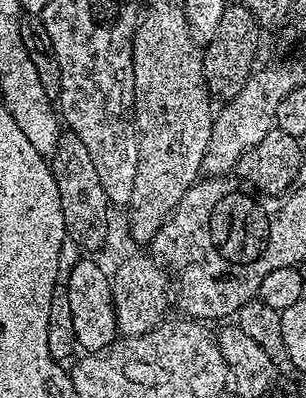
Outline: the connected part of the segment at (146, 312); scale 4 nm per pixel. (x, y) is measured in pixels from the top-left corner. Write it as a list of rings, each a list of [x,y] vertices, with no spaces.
[[[149,254],[146,255],[134,255],[112,271],[110,296],[114,299],[118,335],[128,339],[140,337],[159,327],[167,318],[166,310],[172,307],[171,276],[163,264]]]

